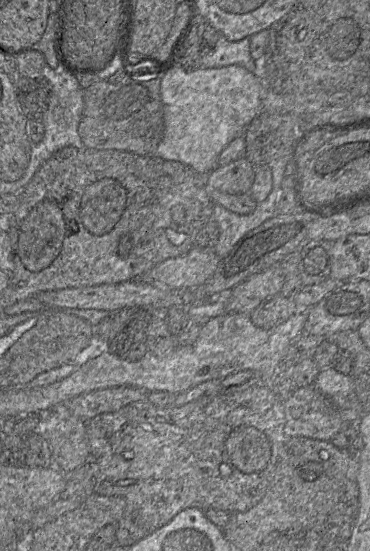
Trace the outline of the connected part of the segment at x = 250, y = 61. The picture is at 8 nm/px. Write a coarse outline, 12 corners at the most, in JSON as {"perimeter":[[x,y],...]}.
{"perimeter":[[220,34],[200,68],[239,65],[256,73],[250,37],[229,41]]}

